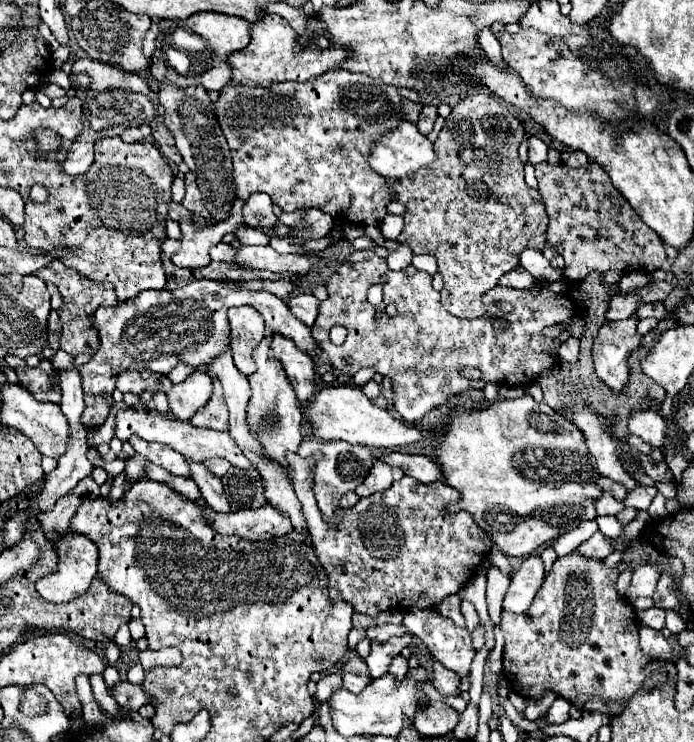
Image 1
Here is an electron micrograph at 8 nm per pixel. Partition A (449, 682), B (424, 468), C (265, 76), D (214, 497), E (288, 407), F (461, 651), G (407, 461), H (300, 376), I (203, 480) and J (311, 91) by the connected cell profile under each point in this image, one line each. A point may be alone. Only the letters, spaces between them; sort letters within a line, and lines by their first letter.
A
B G
C
D I
E
F
H
J

